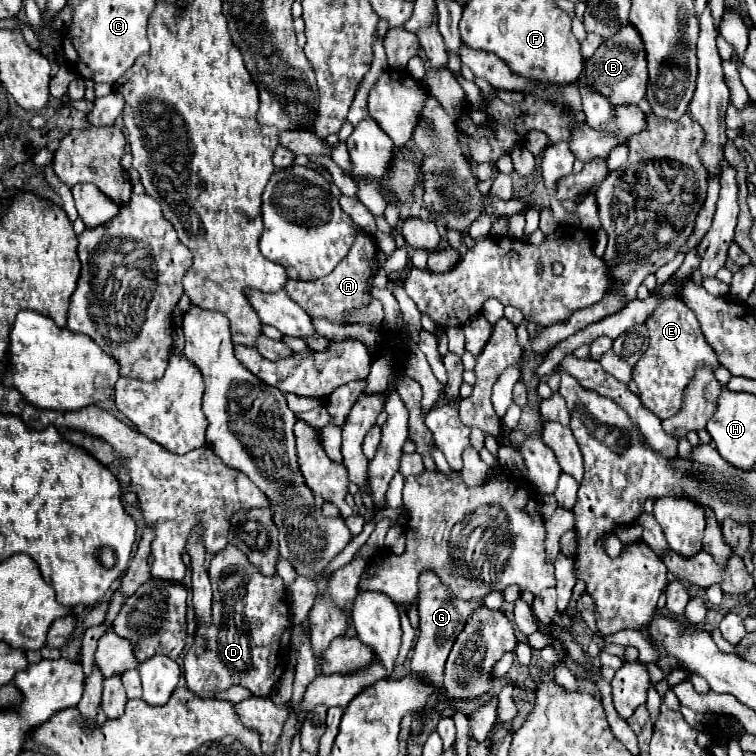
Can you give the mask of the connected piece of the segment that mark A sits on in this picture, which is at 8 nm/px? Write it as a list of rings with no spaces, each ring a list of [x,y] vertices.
[[[354,224],[356,230],[356,240],[350,248],[350,252],[346,254],[346,258],[324,278],[318,280],[290,280],[286,286],[288,296],[300,304],[312,318],[326,318],[330,322],[336,324],[346,324],[344,318],[346,314],[366,308],[372,302],[372,294],[370,290],[374,288],[374,276],[378,274],[378,246],[374,236],[366,234],[366,230],[358,224]]]

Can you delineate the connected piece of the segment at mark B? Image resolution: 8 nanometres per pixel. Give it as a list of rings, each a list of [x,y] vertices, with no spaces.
[[[632,24],[622,26],[614,38],[608,38],[604,46],[600,46],[600,50],[596,50],[596,54],[586,60],[586,70],[588,78],[596,82],[596,88],[602,94],[608,94],[608,100],[614,106],[616,102],[638,104],[646,96],[646,86],[648,86],[648,62],[640,32]]]

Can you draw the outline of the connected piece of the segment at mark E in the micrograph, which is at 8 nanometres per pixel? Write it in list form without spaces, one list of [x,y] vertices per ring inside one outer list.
[[[670,298],[668,302],[662,302],[644,324],[650,332],[650,344],[644,356],[634,364],[632,378],[638,384],[642,404],[650,408],[658,418],[666,420],[680,412],[686,386],[694,380],[694,372],[704,366],[716,370],[720,368],[720,362],[714,348],[706,342],[696,314],[686,306],[682,298]]]

